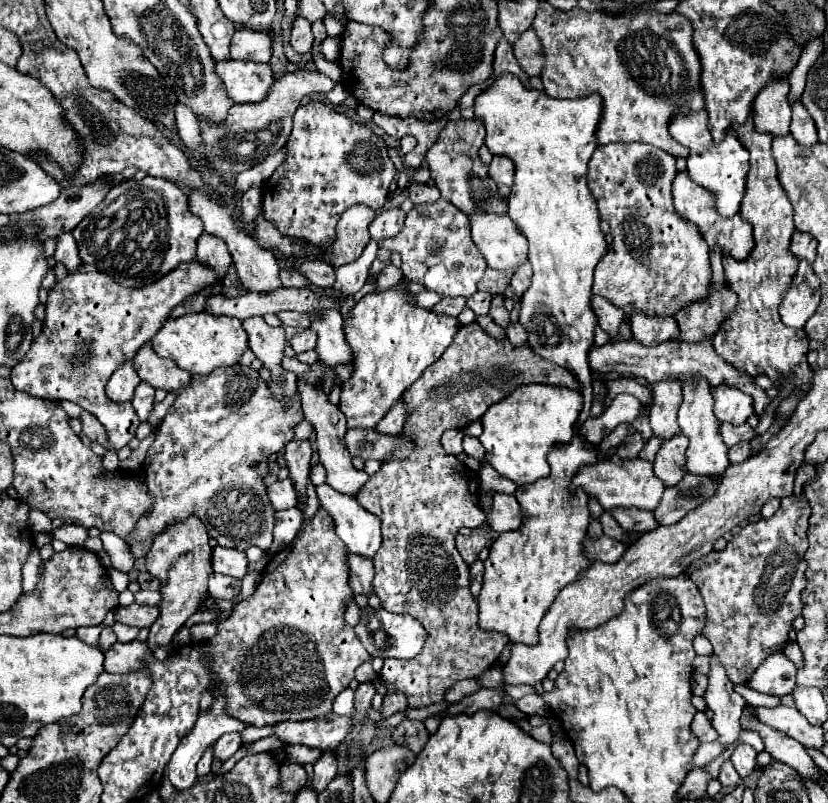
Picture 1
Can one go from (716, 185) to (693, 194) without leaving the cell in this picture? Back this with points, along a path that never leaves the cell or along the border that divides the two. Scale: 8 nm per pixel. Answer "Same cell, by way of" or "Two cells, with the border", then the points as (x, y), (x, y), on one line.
Two cells, with the border (687, 171), (689, 177), (696, 184), (706, 188), (714, 197), (715, 209), (720, 216), (733, 218), (739, 213)

